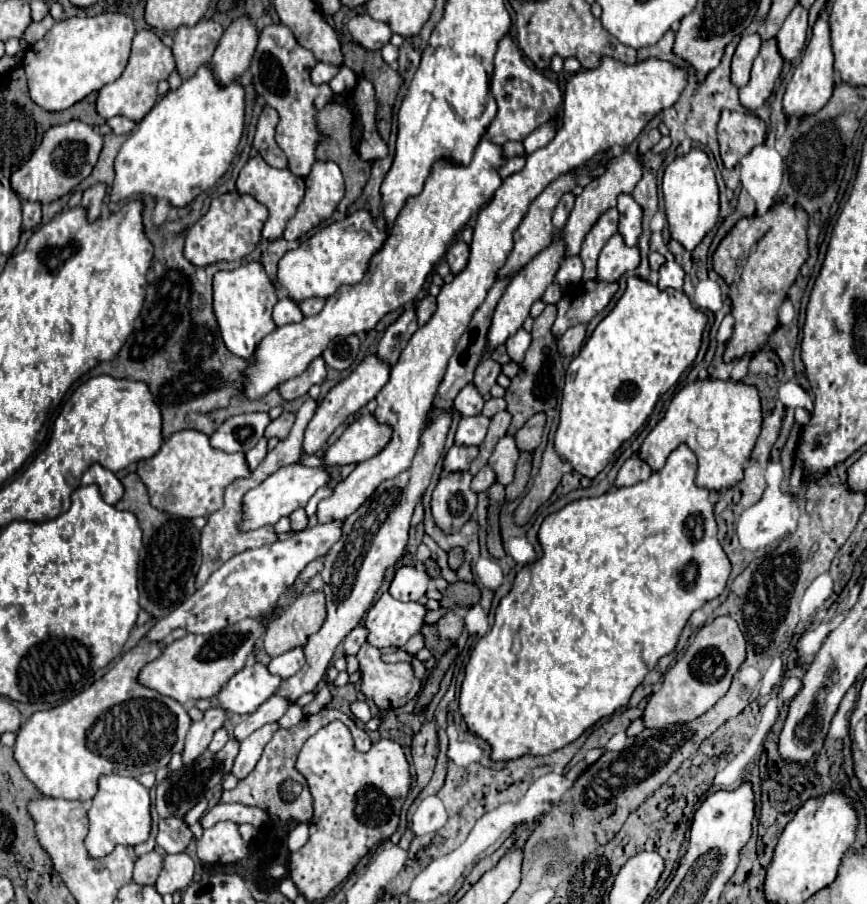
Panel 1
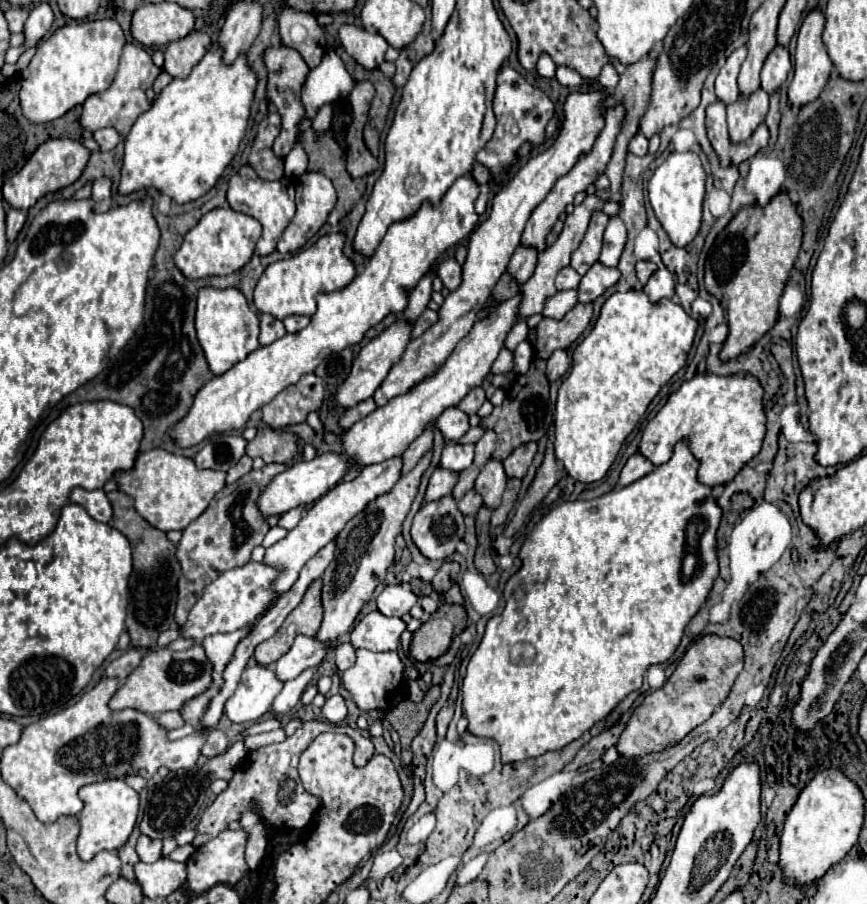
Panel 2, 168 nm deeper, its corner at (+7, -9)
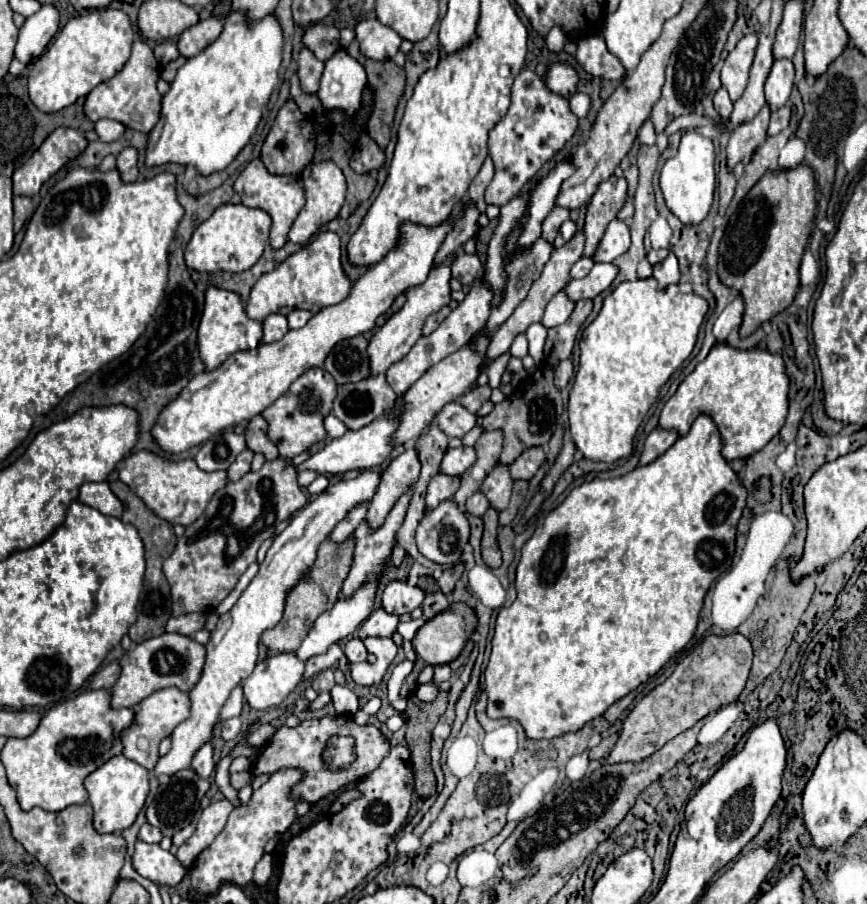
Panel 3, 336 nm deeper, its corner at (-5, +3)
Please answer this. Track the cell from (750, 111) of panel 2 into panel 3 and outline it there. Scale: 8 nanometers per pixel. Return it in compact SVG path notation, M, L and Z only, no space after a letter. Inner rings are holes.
M765 104L761 108L761 112L757 112L757 116L753 120L749 120L749 124L737 124L737 128L731 132L729 146L727 146L729 168L735 168L745 158L747 152L755 150L765 140L769 116L771 116L771 110Z

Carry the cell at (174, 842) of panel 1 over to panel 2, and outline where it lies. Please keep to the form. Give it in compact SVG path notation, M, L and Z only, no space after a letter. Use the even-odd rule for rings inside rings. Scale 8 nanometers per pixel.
M139 836L137 840L137 856L141 862L155 862L161 858L161 842L159 840L149 840L149 836Z

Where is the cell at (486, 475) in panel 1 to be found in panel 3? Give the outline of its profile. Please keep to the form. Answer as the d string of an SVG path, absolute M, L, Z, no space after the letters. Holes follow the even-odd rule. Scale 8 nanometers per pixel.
M475 492L475 494L467 500L465 508L467 508L467 512L469 512L469 514L483 516L483 514L485 514L485 510L489 508L489 500L485 500L485 494L483 494L483 492Z

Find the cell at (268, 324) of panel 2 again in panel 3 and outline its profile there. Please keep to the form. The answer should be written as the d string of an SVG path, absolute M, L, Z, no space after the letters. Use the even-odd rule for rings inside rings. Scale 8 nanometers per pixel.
M269 314L263 320L263 342L277 342L285 336L285 332L289 330L287 324L287 316L283 314Z

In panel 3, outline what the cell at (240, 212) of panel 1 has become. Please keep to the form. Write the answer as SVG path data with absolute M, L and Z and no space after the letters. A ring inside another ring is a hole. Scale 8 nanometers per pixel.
M223 204L193 232L193 238L185 246L185 262L199 272L243 272L261 258L269 240L269 230L271 216L265 210L243 204Z

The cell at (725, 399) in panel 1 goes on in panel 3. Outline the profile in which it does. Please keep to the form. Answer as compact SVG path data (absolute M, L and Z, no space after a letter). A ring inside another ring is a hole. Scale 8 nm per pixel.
M717 344L665 402L659 426L685 436L693 420L707 414L721 432L723 458L733 462L759 452L781 430L787 416L787 392L789 378L779 354L767 350L735 350L727 344Z

